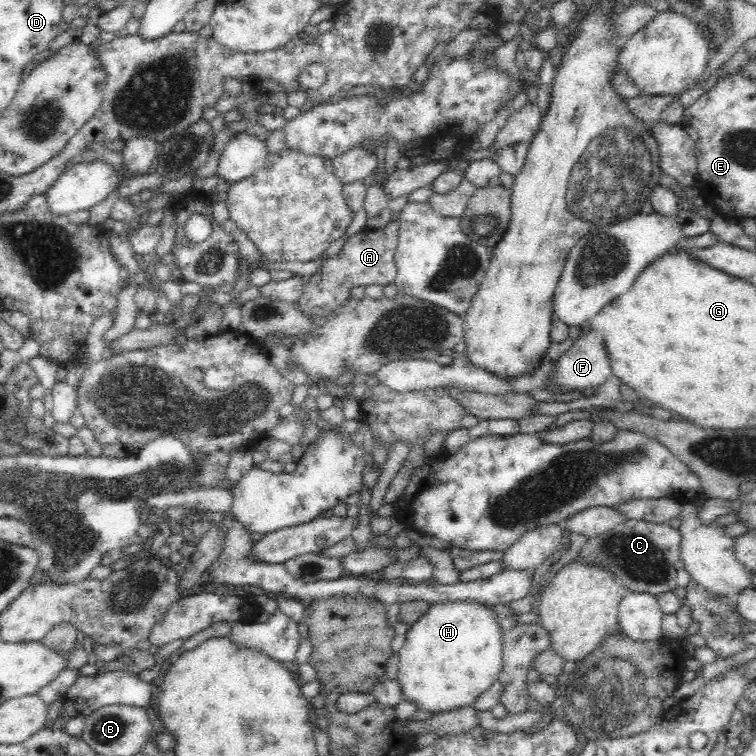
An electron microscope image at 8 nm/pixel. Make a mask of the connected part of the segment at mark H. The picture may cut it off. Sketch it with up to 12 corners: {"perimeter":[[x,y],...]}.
{"perimeter":[[436,602],[398,653],[421,716],[471,705],[503,666],[494,608]]}

